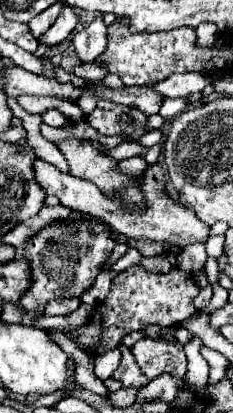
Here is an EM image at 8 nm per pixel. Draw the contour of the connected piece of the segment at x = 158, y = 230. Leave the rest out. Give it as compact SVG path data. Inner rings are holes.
M39 157L33 159L33 173L35 173L35 181L45 189L45 193L59 197L61 205L81 211L81 213L89 213L89 215L97 217L99 221L105 221L117 233L123 233L127 237L149 239L149 241L157 241L157 243L175 243L179 247L187 247L197 241L207 241L207 237L209 237L209 225L199 221L197 215L193 213L193 209L177 205L165 193L165 175L163 175L163 167L159 163L149 165L145 175L139 179L141 193L145 193L145 201L149 201L149 207L145 205L145 209L129 209L123 201L121 191L115 191L113 197L101 195L101 189L97 189L91 181L73 177L69 171L61 173L57 167L53 167L51 163L47 163Z

